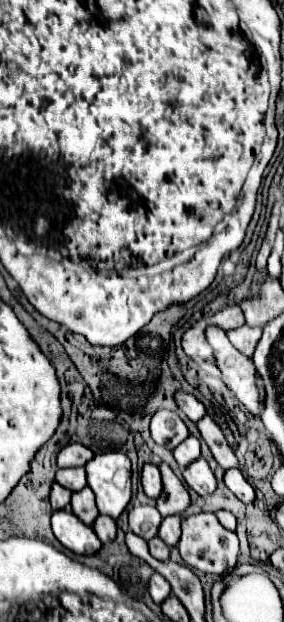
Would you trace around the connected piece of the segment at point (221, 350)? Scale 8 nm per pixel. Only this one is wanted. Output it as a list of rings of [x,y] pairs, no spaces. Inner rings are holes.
[[[211,326],[205,330],[207,342],[213,348],[215,364],[221,370],[221,380],[233,392],[233,396],[253,414],[259,416],[263,400],[259,396],[259,374],[251,358],[241,354],[225,336],[223,328]]]

